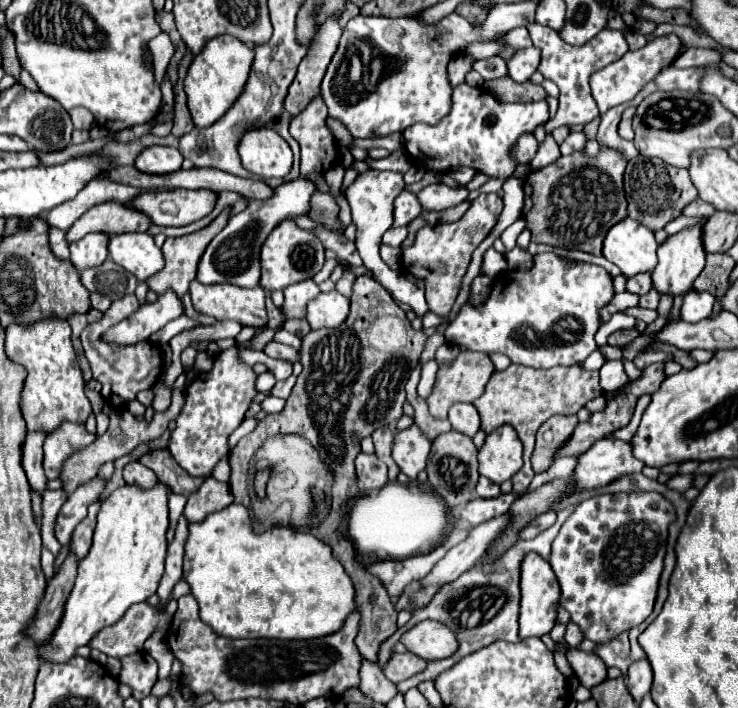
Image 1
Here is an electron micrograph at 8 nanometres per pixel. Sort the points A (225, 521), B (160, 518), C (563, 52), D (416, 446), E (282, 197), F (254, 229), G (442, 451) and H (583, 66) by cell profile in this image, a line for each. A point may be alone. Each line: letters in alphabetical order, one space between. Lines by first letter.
A
B
C H
D
E F
G

